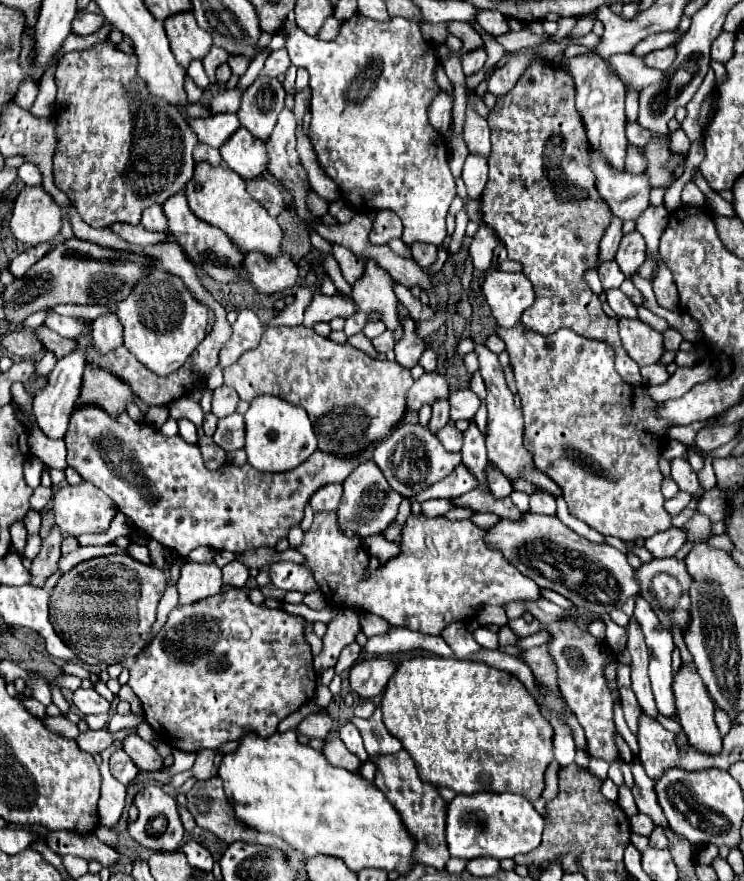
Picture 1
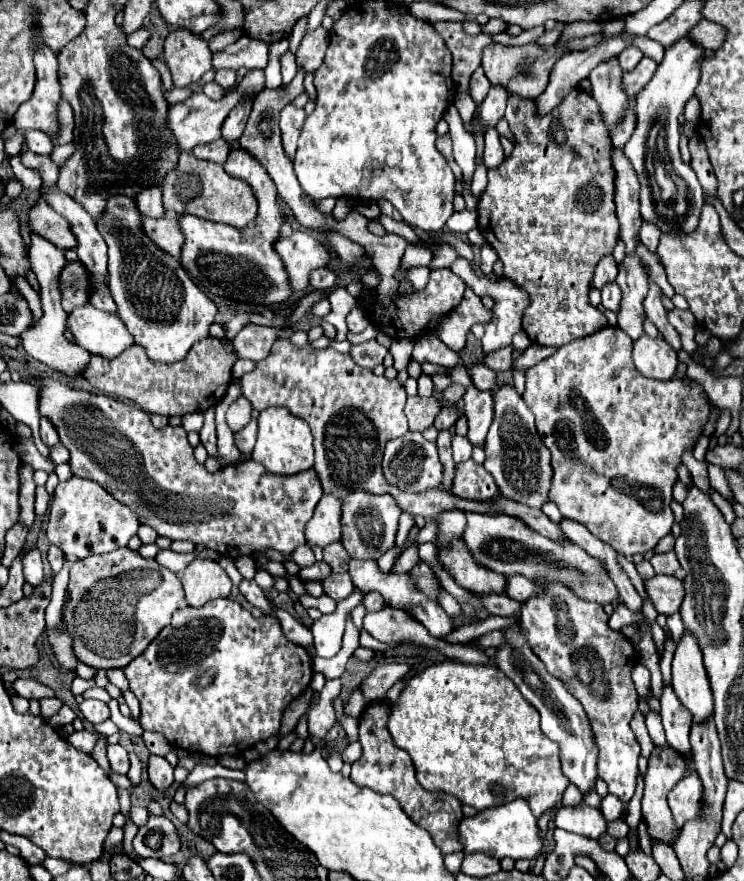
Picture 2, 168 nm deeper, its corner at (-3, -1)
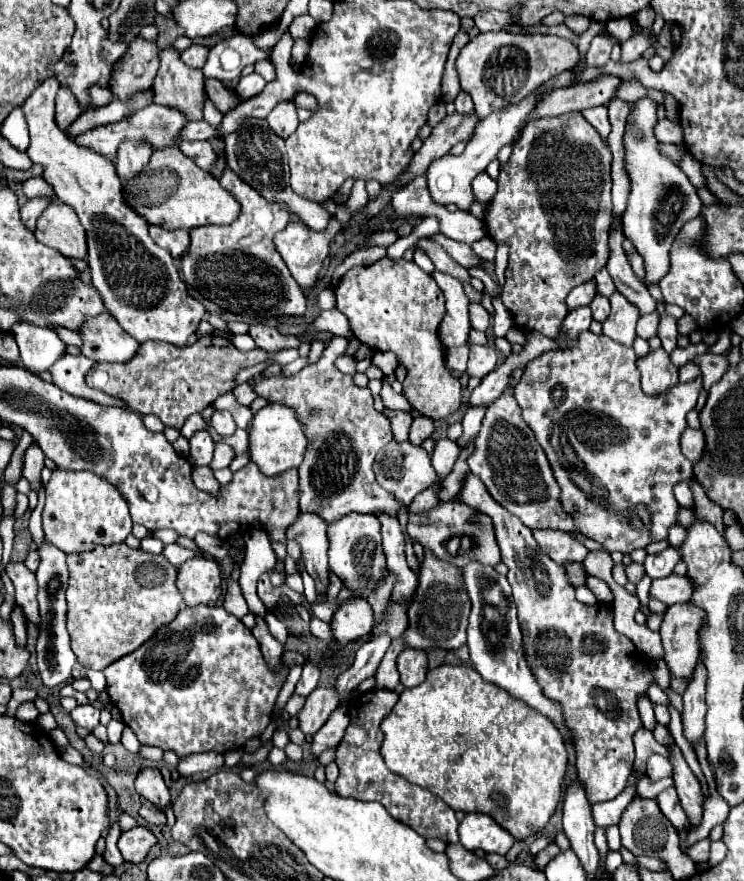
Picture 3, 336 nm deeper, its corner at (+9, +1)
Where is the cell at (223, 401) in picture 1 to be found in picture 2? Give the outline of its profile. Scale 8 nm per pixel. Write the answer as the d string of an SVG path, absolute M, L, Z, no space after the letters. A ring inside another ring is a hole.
M245 397L233 401L227 409L227 423L231 431L239 431L241 427L245 427L249 423L249 417L251 417L251 403Z

